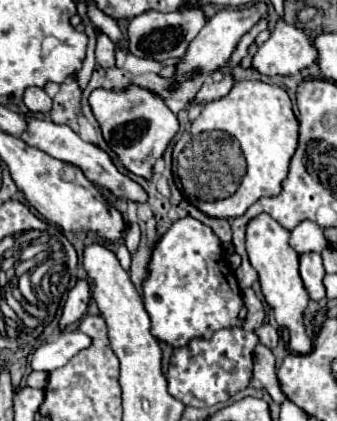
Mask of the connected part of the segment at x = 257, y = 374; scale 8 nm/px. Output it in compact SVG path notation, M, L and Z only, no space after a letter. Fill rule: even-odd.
M257 344L255 348L255 368L253 368L253 378L257 382L261 382L261 386L271 394L271 398L275 402L283 402L285 400L285 394L281 392L281 386L277 382L277 374L275 374L275 356L273 352L263 346L263 344Z

